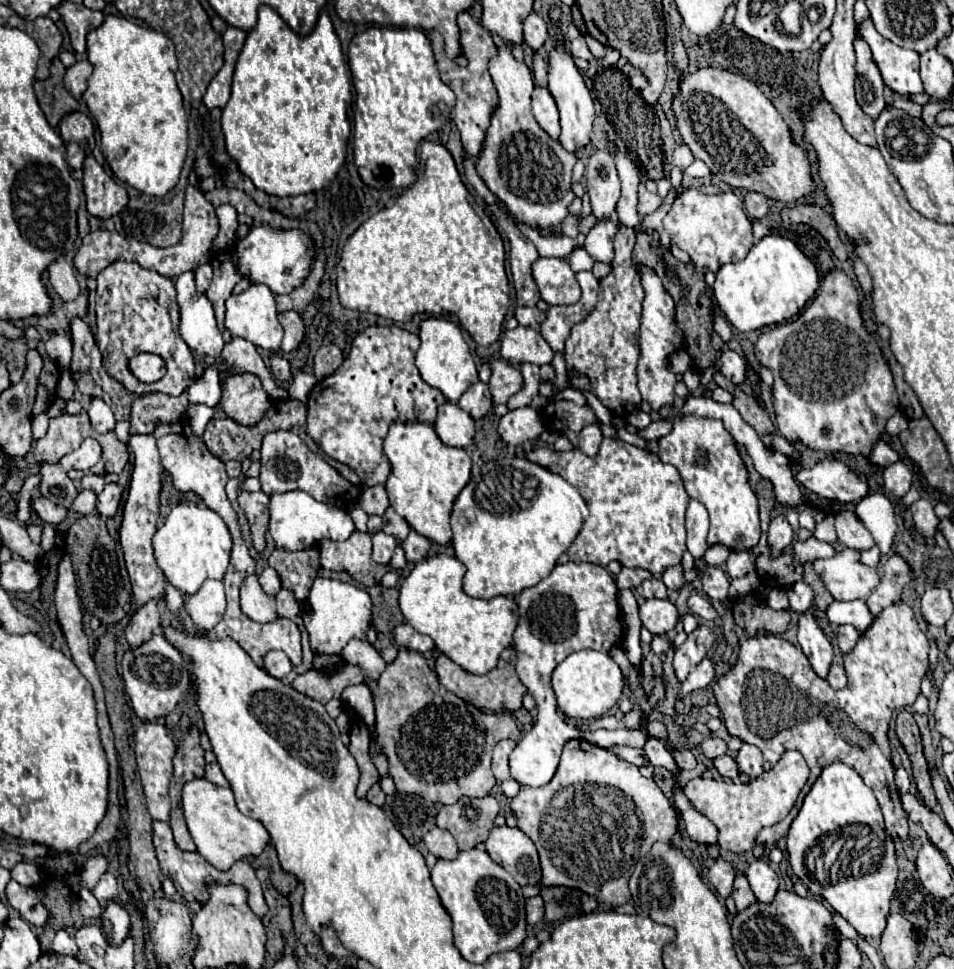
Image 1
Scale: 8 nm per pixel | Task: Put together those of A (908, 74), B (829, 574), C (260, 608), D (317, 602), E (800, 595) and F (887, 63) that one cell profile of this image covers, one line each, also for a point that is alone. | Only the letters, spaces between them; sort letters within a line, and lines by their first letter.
A F
B
C
D
E

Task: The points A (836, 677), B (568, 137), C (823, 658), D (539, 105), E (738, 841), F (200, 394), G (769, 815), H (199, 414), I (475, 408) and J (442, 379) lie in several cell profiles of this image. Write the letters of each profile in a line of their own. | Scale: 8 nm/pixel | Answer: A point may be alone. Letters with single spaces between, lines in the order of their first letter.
A
B
C
D
E G
F
H
I
J

